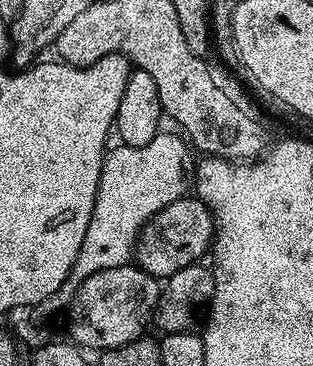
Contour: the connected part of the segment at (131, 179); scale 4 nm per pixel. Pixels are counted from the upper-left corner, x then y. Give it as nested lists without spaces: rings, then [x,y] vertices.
[[[160,131],[153,139],[149,139],[149,143],[145,143],[145,147],[129,147],[119,143],[116,144],[115,150],[112,148],[104,156],[93,215],[89,219],[89,228],[85,230],[85,239],[81,239],[81,251],[77,251],[77,259],[73,263],[71,274],[67,276],[66,288],[68,290],[74,291],[77,287],[81,287],[81,283],[85,283],[89,275],[97,275],[97,271],[128,264],[135,251],[135,241],[147,220],[157,215],[157,211],[161,211],[178,197],[184,196],[183,164],[187,161],[189,145],[178,132],[175,133]]]

